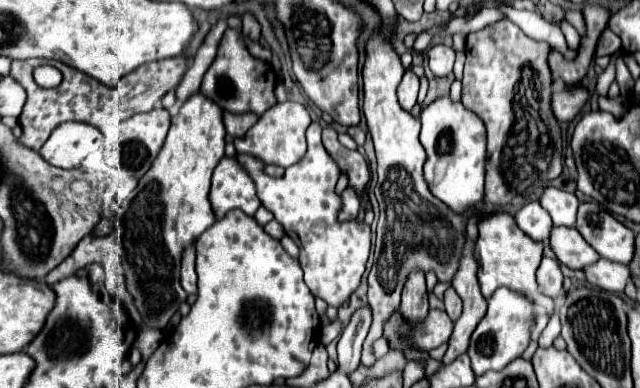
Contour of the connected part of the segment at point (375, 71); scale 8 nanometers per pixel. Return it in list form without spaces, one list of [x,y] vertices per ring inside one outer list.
[[[388,29],[378,31],[366,45],[366,63],[364,63],[364,117],[368,131],[374,139],[376,159],[378,159],[378,185],[376,199],[380,205],[378,235],[374,243],[374,265],[368,273],[368,305],[374,311],[374,323],[364,341],[362,363],[372,365],[374,341],[384,335],[384,323],[400,311],[400,295],[406,283],[406,277],[414,269],[428,273],[434,271],[438,281],[450,283],[458,271],[462,249],[466,245],[466,225],[470,217],[478,217],[478,209],[470,207],[466,213],[452,213],[452,209],[438,201],[426,185],[422,165],[426,163],[426,153],[418,139],[420,121],[412,117],[398,105],[396,89],[404,75],[400,57],[386,41]]]

